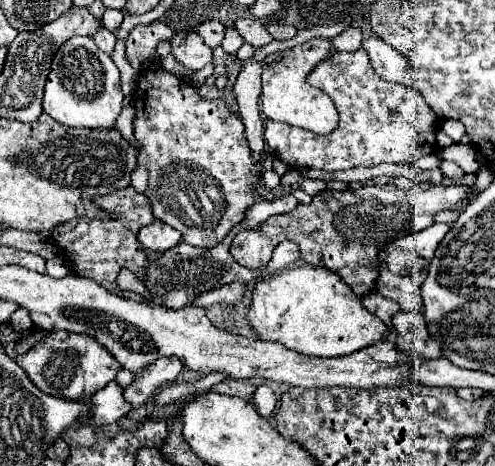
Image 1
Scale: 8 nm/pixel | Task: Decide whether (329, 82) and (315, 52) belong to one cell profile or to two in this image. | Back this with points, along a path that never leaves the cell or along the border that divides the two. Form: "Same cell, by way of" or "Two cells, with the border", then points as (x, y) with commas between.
Two cells, with the border (339, 121), (338, 111), (330, 96), (324, 90), (312, 86), (307, 81), (311, 71), (314, 71), (314, 68), (319, 63), (333, 57), (337, 51)

